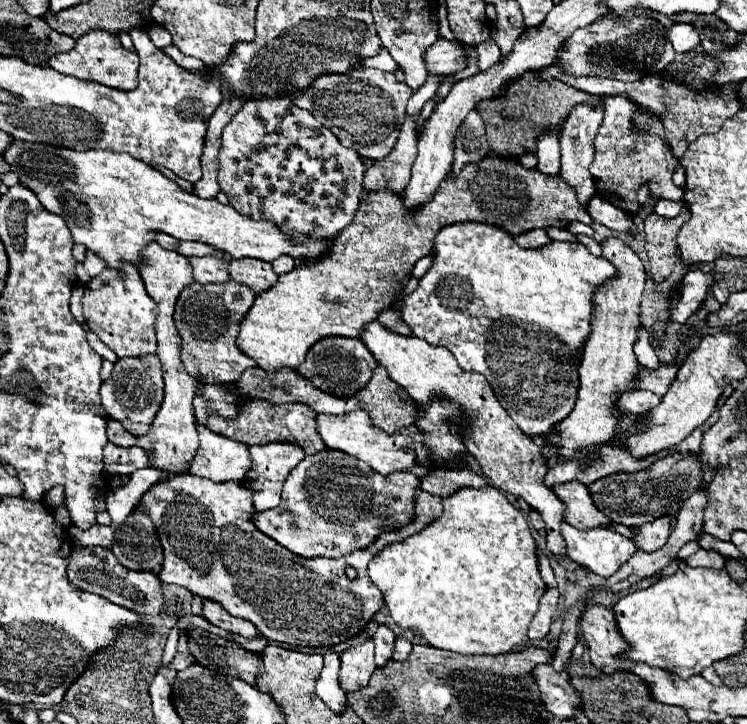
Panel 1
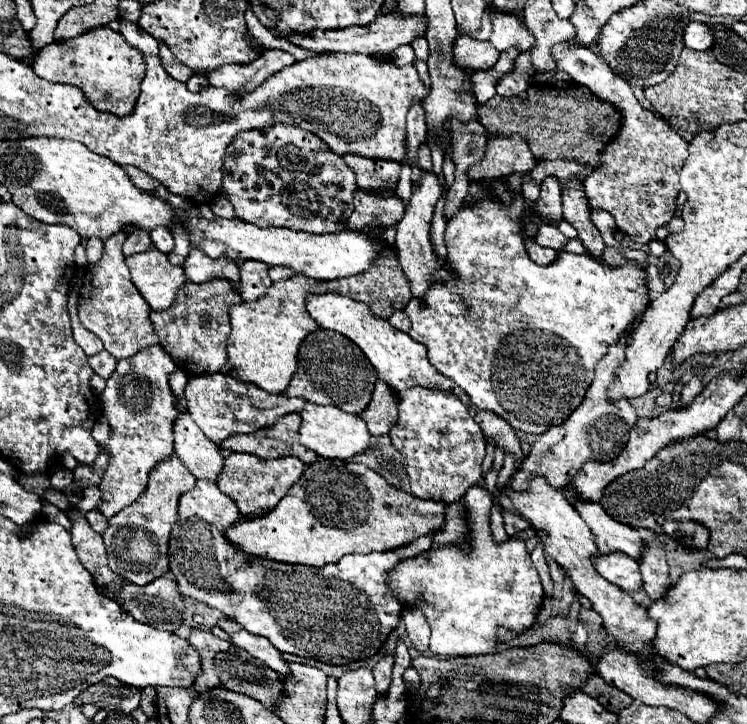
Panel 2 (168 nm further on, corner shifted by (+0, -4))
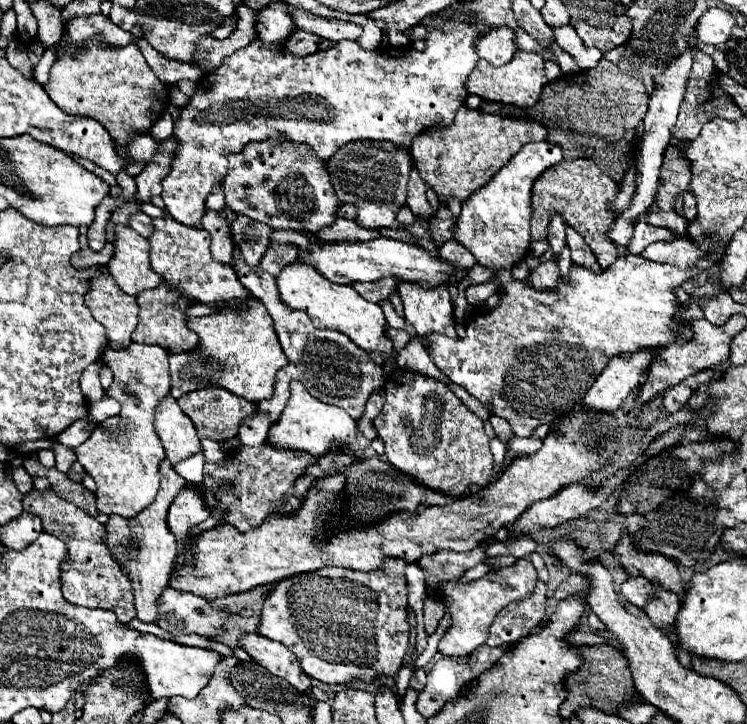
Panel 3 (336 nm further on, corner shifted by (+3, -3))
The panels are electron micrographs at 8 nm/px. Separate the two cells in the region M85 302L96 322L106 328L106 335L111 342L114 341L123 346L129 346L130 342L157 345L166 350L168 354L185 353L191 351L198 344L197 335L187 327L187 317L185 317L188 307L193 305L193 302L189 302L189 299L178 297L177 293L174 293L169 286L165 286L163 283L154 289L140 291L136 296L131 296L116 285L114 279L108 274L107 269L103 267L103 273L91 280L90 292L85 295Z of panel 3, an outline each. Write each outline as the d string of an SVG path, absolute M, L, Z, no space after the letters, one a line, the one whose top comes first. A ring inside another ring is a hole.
M103 267L103 273L91 280L90 292L85 295L91 315L106 328L109 341L129 346L138 323L135 296L122 291Z
M158 285L154 289L140 291L135 296L138 311L138 323L131 335L131 342L145 345L157 345L170 353L185 353L198 344L197 335L187 327L185 313L193 302L178 297L169 286Z

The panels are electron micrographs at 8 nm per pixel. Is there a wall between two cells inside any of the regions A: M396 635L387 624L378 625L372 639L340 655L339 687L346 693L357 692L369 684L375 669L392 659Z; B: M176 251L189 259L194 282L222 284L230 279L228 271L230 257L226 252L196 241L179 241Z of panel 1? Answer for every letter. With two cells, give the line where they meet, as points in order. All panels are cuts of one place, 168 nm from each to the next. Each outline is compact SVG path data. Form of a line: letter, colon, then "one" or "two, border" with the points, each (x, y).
A: two, border (372, 638), (373, 660), (377, 667)
B: two, border (227, 257), (209, 254), (192, 256), (189, 259)

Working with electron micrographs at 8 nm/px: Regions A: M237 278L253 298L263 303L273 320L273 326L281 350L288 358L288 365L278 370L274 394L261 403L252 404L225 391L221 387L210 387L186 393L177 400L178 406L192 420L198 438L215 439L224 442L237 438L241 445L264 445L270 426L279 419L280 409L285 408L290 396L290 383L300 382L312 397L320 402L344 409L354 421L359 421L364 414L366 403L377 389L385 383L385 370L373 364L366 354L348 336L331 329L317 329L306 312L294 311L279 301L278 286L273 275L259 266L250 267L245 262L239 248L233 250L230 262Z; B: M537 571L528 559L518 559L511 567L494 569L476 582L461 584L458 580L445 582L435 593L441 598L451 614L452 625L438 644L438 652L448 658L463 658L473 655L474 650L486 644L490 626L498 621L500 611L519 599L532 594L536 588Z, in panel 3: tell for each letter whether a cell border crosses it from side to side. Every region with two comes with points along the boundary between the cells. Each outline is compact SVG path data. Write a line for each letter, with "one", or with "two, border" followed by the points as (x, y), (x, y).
A: two, border (257, 404), (255, 409), (239, 423), (235, 437)
B: one

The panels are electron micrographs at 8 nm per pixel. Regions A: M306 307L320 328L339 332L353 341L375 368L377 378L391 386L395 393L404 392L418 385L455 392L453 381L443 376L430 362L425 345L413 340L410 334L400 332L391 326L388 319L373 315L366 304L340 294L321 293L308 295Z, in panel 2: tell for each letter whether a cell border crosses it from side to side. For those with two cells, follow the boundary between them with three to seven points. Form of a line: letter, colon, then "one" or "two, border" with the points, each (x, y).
A: one

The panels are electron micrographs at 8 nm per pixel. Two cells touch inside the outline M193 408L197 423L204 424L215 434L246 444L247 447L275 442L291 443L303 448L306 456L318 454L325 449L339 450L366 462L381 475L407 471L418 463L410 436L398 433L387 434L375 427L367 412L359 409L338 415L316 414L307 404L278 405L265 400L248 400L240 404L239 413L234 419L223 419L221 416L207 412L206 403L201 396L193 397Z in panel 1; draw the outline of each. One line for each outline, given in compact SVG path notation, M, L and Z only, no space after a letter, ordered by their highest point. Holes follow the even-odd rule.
M193 397L193 408L197 423L204 424L215 434L225 436L247 447L254 445L271 444L275 442L291 443L303 448L306 456L318 454L326 449L325 444L316 428L316 413L307 404L285 403L271 404L265 400L248 400L239 406L239 413L234 419L223 419L221 416L211 415L207 412L203 397Z
M357 409L338 415L320 413L316 414L315 421L319 437L322 438L326 449L339 450L354 456L369 464L378 474L389 475L392 472L407 471L418 463L410 436L398 433L387 434L375 427L367 412L363 410Z

